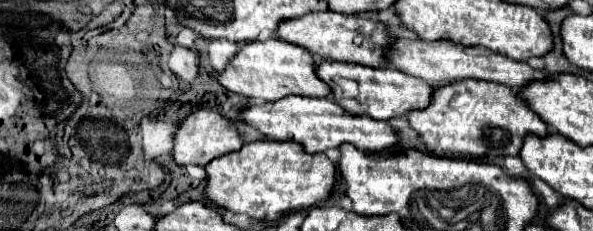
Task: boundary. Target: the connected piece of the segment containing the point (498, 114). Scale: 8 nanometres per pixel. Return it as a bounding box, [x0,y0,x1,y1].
[406,78,548,156]

